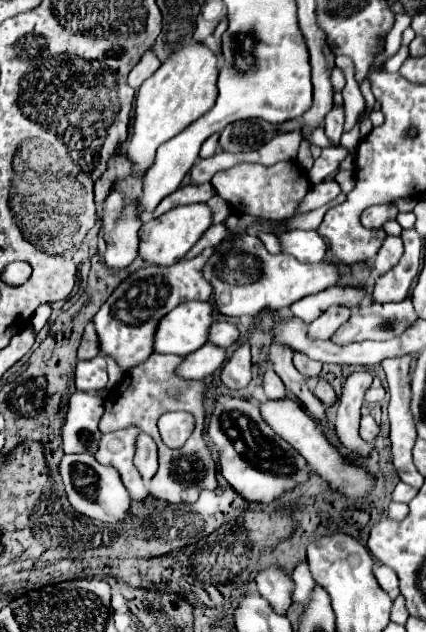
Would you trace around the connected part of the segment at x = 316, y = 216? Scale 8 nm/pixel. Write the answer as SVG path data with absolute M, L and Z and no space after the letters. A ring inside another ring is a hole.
M340 195L340 197L336 197L332 203L326 203L324 207L314 209L314 211L310 211L310 213L302 215L300 219L292 219L292 229L318 229L318 225L322 223L324 213L326 213L330 207L340 205L344 199L346 199L346 195Z

